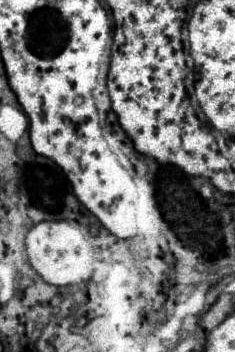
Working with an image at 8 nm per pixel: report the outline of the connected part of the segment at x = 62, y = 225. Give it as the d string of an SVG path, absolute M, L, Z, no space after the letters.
M66 220L58 222L40 222L34 228L30 228L26 236L26 250L28 260L32 268L44 278L44 282L54 286L72 286L88 280L92 276L92 264L94 264L94 246L88 242L88 238L74 228Z

